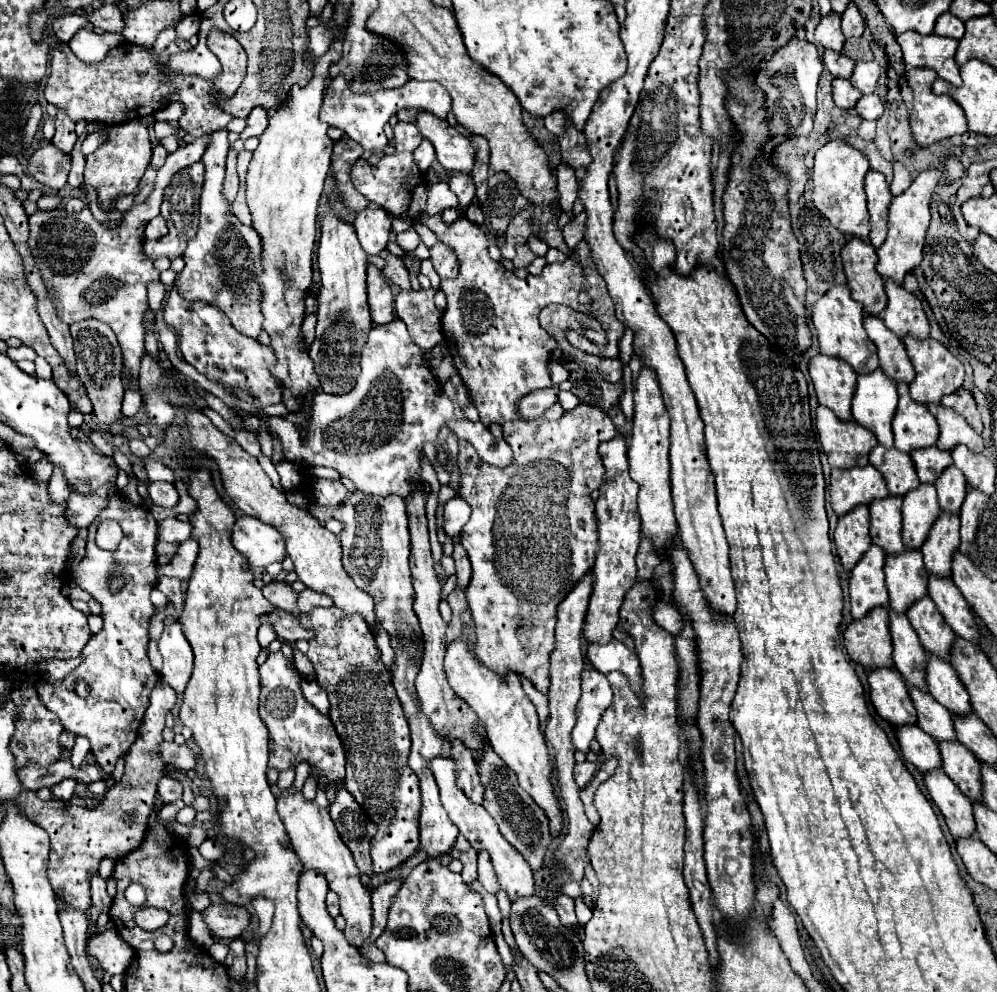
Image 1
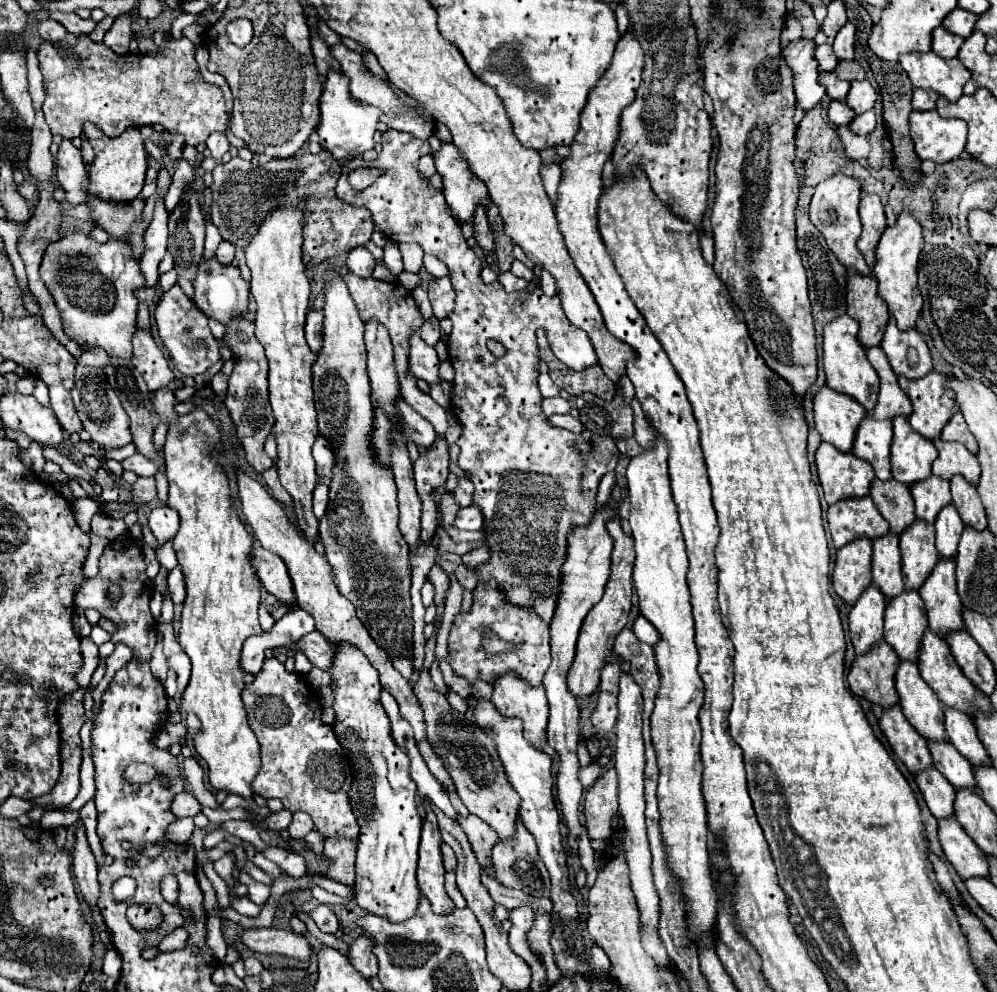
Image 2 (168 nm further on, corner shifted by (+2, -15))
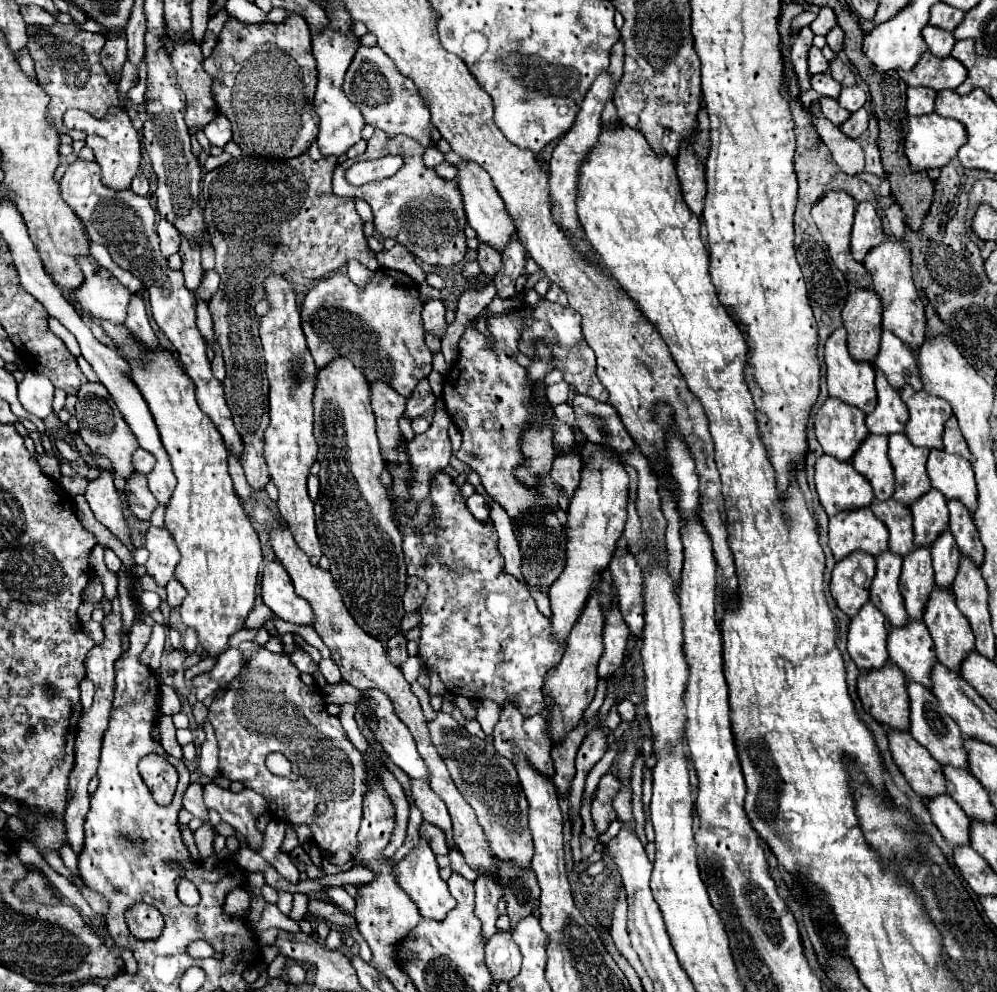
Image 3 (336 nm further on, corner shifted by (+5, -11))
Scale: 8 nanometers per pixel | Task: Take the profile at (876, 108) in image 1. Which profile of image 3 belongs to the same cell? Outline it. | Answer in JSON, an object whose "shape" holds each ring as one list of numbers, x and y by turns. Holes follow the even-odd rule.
{"shape":[[859,109,855,113,851,113,851,117,847,119,847,123,841,125,841,131,853,139,857,139,869,125,869,113,865,109]]}

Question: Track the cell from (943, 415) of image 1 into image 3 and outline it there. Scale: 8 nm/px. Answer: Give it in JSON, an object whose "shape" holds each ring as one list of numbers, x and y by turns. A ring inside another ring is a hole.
{"shape":[[931,449,927,473,931,485,939,489,947,499,959,499,969,511,975,511,975,473,967,459,955,453,947,453,945,449]]}

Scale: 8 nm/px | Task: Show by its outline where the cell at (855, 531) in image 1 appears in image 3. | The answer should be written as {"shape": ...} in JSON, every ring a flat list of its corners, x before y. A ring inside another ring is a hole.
{"shape":[[855,551,835,563,831,575,831,595,845,615,857,615,857,611,869,599,869,585,873,581,873,575,875,559,865,551]]}

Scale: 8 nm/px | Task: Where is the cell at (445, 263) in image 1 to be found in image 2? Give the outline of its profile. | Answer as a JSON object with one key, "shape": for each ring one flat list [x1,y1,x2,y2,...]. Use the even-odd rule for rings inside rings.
{"shape":[[448,277,432,279,428,283,428,297,430,297,430,303,432,303,436,319,444,319,444,317,448,317,452,313,456,293,454,293,452,283,450,283]]}

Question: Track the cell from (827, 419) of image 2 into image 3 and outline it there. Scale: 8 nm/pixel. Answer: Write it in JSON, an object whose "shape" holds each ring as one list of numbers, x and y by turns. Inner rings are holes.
{"shape":[[827,397,815,413,817,441,827,455,837,457,839,461,849,461,867,433,865,413,837,397]]}

